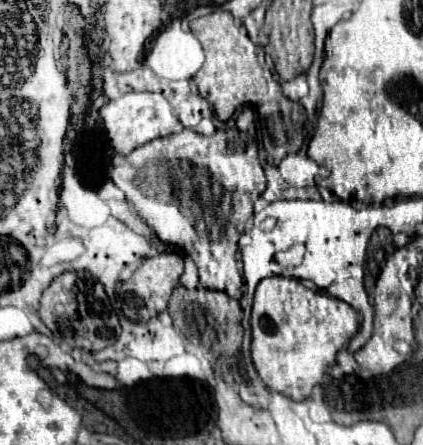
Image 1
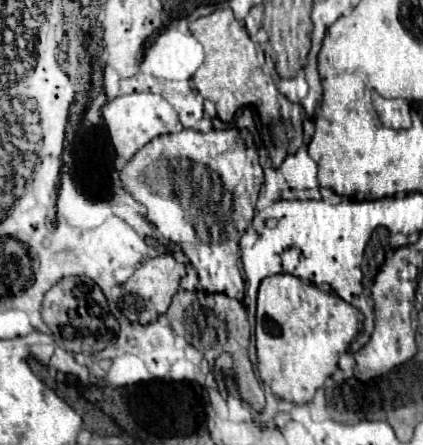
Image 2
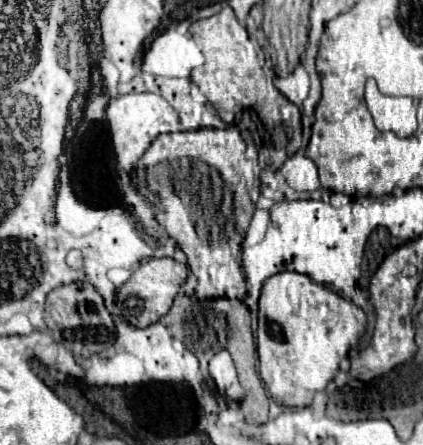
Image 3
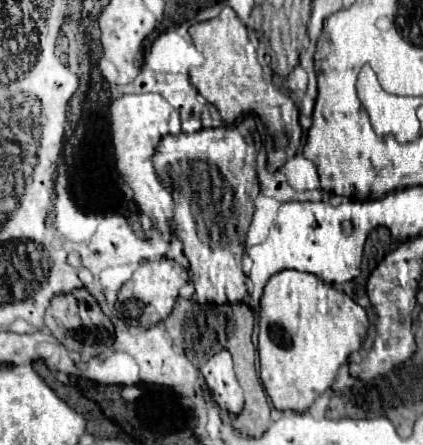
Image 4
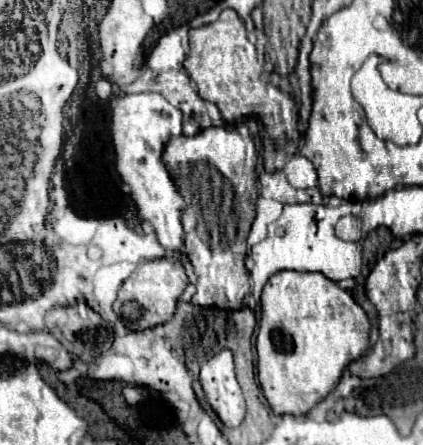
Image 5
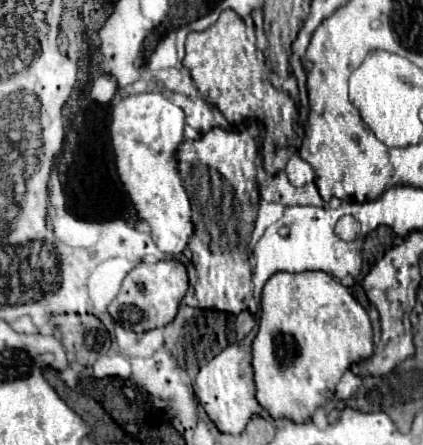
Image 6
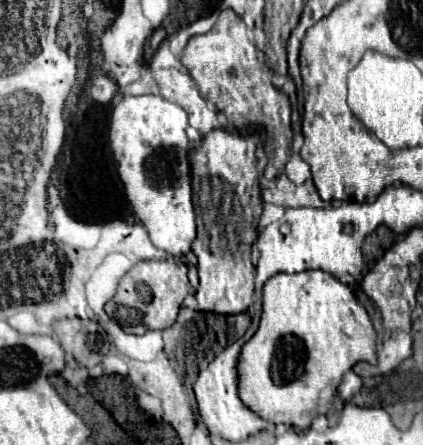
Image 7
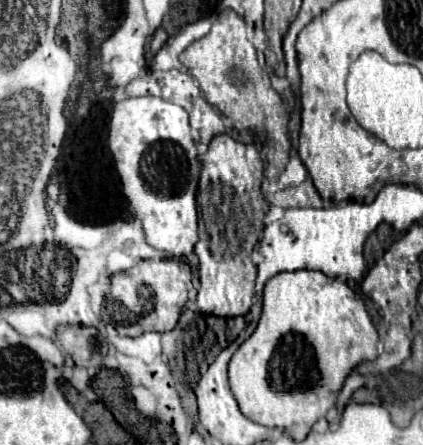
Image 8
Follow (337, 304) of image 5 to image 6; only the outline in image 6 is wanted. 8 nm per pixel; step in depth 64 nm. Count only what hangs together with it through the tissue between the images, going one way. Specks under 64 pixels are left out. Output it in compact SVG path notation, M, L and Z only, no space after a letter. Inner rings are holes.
M276 272L264 286L262 292L262 316L260 316L260 326L258 326L258 334L252 342L252 368L254 368L254 382L256 382L256 398L260 402L260 406L264 410L270 412L272 418L288 418L294 422L304 422L308 420L314 410L322 404L326 404L332 396L334 396L334 388L338 384L338 380L342 378L342 374L360 360L370 358L372 354L372 326L368 320L368 314L364 308L360 308L360 304L354 300L354 296L350 294L348 288L344 288L340 282L336 282L330 274L326 272L300 272L300 274L292 274L292 272Z

